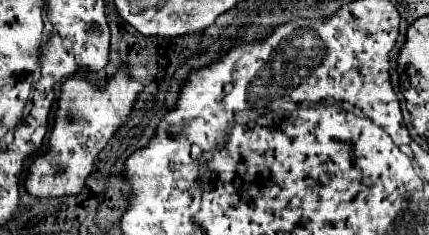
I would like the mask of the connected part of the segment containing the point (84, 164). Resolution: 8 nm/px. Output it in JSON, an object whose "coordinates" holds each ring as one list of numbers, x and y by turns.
{"coordinates":[[119,70,115,78,107,82,105,88,93,88,85,80,77,78,67,80,61,86,61,98,55,112,55,126,49,136,49,150,31,164,31,176,25,184,27,190,39,198,77,194,77,190,83,190,93,160,103,150,113,132,127,120,127,114,141,90,143,86,139,82,129,80,125,70]]}

